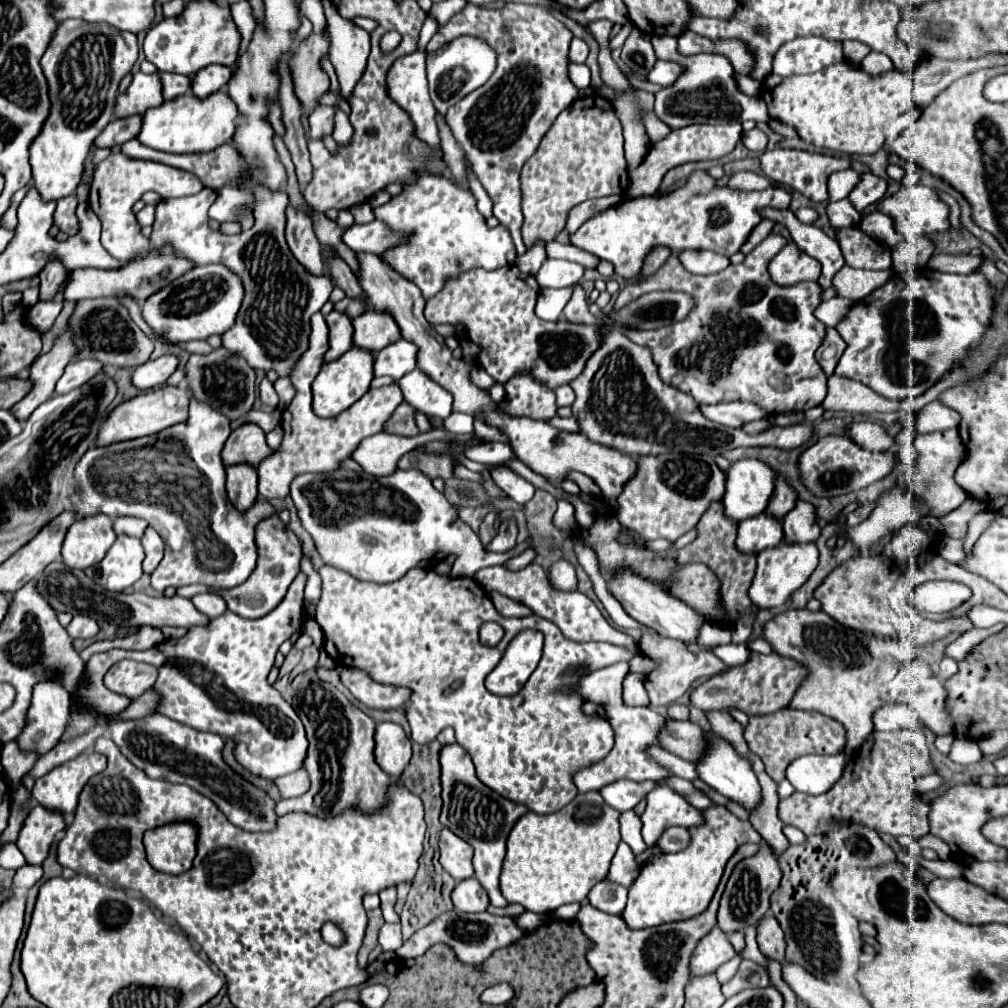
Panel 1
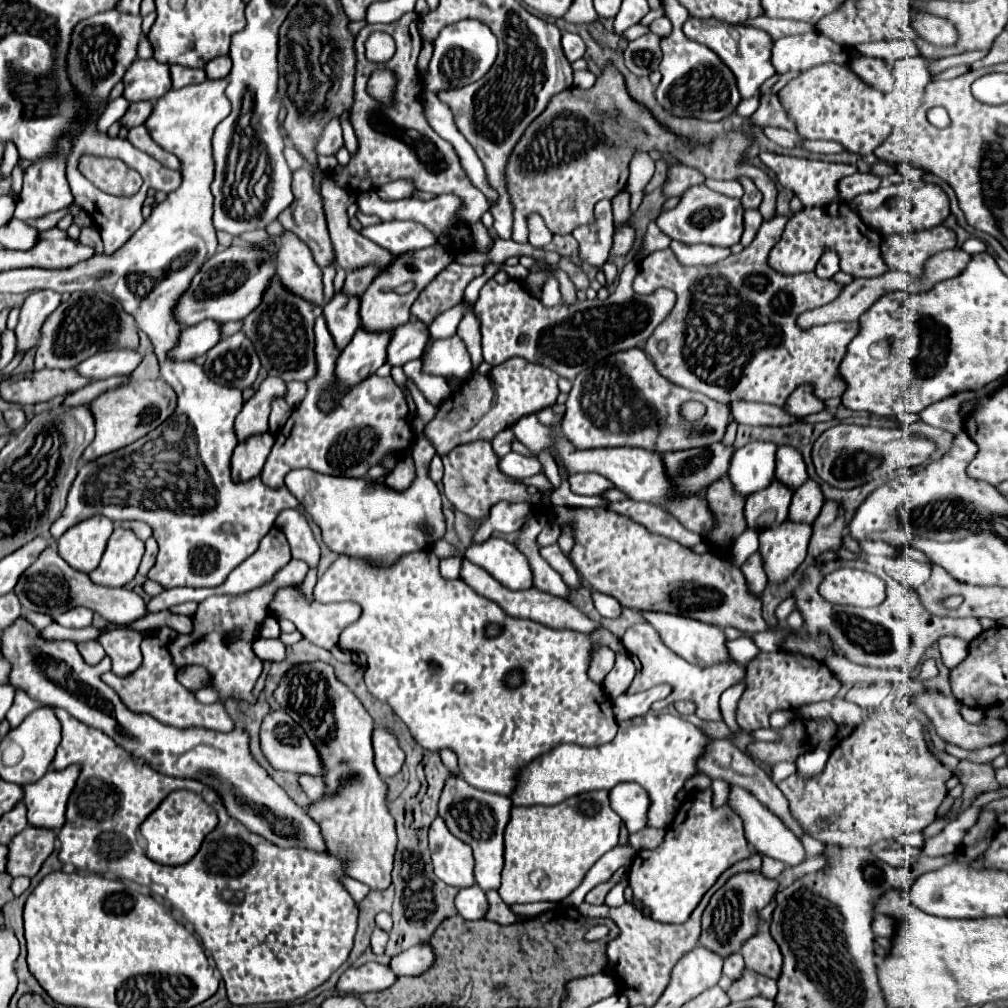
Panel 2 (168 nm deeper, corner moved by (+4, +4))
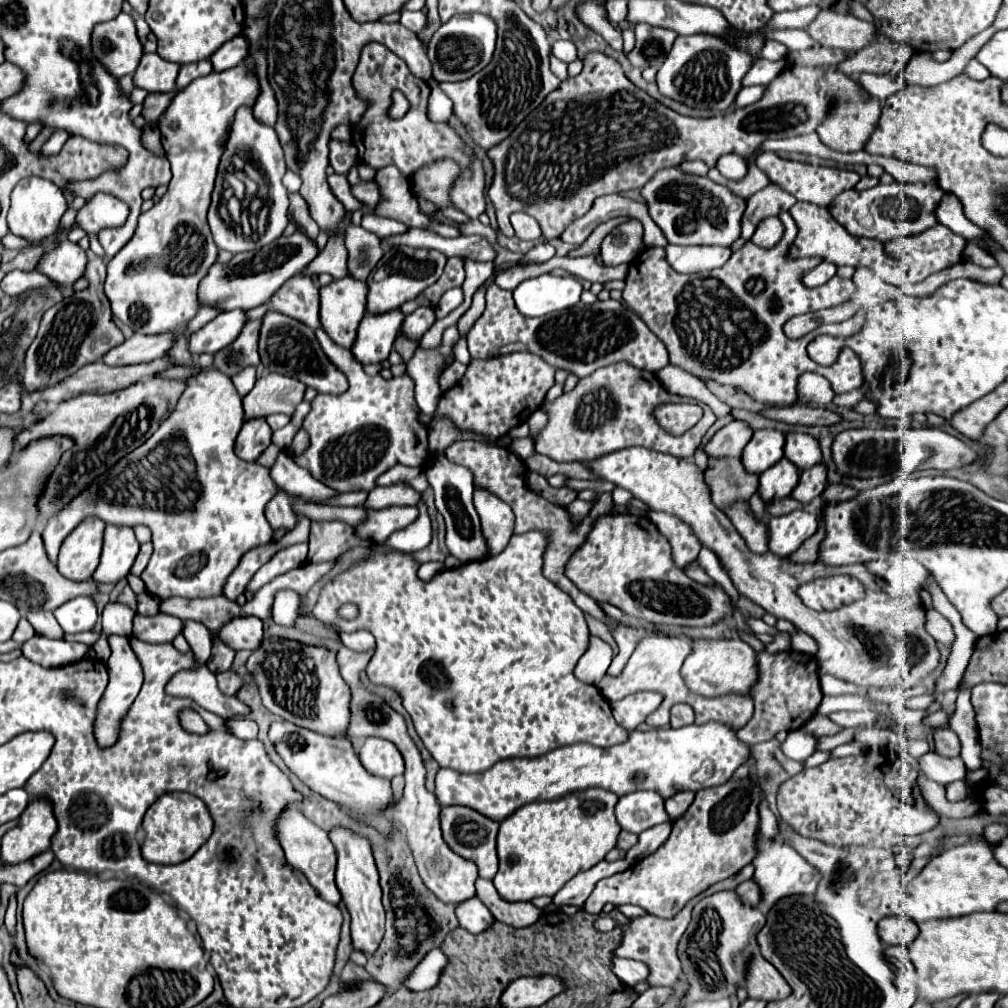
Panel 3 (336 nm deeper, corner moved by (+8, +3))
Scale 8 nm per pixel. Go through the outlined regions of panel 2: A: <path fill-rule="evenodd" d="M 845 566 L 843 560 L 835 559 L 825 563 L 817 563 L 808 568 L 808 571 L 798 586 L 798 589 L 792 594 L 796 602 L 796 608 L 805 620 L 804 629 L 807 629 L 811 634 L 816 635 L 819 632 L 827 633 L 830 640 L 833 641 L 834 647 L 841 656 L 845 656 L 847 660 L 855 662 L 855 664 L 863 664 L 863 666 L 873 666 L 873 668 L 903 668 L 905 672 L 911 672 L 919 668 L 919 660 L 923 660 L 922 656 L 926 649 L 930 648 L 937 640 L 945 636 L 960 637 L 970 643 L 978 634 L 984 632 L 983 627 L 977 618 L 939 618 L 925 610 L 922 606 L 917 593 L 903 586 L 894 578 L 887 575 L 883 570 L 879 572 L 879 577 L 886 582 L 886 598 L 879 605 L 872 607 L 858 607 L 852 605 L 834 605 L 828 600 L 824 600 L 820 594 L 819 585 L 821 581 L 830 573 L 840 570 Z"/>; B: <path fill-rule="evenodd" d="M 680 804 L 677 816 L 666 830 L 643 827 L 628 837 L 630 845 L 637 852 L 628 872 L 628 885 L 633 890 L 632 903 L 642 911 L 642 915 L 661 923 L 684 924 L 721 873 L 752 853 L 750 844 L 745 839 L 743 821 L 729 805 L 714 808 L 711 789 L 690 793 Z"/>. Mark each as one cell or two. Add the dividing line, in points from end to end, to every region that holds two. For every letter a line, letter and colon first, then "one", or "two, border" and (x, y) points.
A: one
B: two, border (666, 830), (664, 839), (658, 845), (654, 848), (640, 849), (637, 852)

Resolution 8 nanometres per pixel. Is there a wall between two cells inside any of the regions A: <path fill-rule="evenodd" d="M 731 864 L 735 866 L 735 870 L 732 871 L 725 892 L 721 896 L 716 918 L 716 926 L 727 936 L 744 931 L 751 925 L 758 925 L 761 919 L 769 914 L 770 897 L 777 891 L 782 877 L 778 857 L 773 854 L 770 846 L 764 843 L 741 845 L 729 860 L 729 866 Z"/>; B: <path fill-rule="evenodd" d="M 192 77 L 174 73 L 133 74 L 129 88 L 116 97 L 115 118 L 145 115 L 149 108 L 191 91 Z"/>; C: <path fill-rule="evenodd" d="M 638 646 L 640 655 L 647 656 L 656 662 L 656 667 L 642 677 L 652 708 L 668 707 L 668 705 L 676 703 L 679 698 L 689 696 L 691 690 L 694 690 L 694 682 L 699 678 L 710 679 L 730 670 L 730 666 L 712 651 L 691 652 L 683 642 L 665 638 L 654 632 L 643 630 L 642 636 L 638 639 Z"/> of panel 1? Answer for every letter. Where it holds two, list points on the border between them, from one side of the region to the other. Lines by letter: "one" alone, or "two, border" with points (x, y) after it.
A: two, border (760, 845), (756, 853), (745, 857), (735, 866)
B: two, border (159, 73), (162, 98), (164, 100)
C: one

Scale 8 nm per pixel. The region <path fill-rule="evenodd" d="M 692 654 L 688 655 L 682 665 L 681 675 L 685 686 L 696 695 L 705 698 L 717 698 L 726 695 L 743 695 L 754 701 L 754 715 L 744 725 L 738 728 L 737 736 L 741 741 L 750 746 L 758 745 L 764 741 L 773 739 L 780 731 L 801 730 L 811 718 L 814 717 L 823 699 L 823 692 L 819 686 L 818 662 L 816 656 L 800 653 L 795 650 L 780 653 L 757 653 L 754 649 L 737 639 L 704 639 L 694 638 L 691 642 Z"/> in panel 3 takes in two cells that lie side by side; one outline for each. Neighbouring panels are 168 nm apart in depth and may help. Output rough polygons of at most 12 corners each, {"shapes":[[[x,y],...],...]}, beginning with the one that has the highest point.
{"shapes":[[[694,638],[682,665],[696,695],[752,698],[758,653],[737,639]],[[758,654],[750,746],[801,730],[823,699],[816,656]]]}

